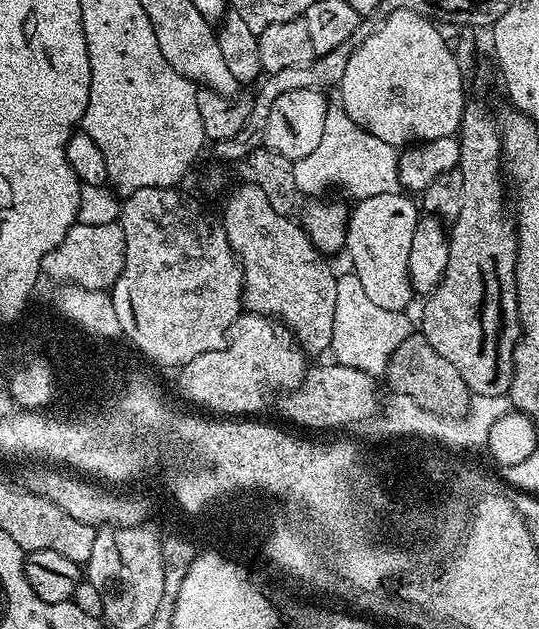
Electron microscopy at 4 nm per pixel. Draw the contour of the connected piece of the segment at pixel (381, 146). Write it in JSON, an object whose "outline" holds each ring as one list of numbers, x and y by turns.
{"outline":[[332,108,326,116,326,124,322,124,322,141,318,143,318,148,314,148,310,156,294,162,293,166,294,182,304,196,320,194,326,187,338,183,352,190,356,186,356,178,360,178,365,195,391,194,398,186,400,154,397,147,378,140,378,136,354,124,343,108]]}

